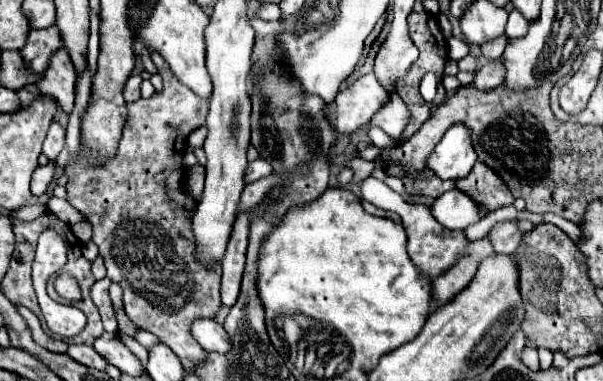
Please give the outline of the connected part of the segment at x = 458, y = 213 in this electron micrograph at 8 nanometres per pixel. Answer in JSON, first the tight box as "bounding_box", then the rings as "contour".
{"bounding_box":[430,189,482,229],"contour":[[[458,189],[446,191],[438,199],[434,199],[430,211],[434,219],[448,229],[466,229],[482,217],[478,205]]]}

